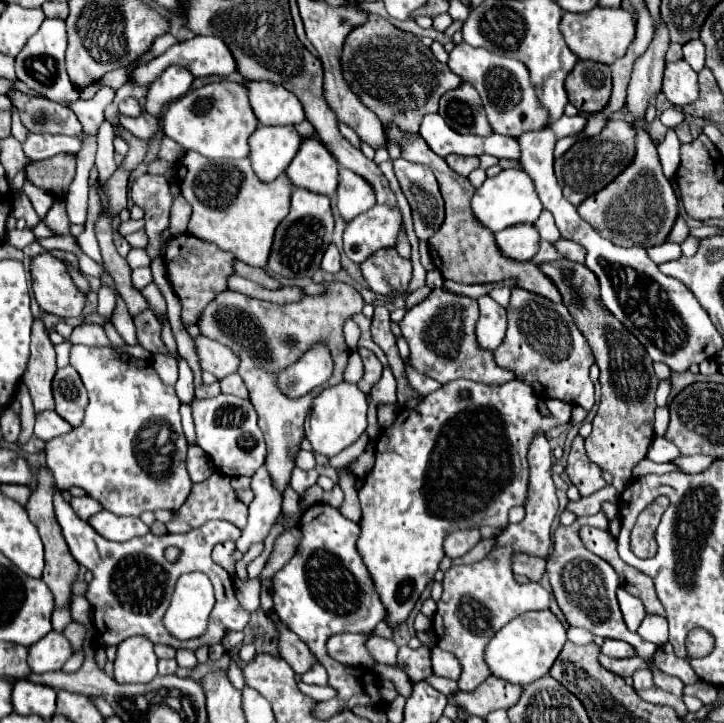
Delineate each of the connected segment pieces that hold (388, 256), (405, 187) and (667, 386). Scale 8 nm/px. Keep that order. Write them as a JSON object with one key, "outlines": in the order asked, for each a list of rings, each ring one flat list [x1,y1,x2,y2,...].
{"outlines":[[[393,246,371,254,361,264,361,270,373,292,391,298,405,294,411,280,411,262,401,258]],[[403,158,395,160,395,176,413,210,415,232,419,240,429,240,443,224,443,198,433,172,427,166,411,164]],[[661,380,655,392,655,402,657,406,666,406,667,399,671,392,671,380]]]}

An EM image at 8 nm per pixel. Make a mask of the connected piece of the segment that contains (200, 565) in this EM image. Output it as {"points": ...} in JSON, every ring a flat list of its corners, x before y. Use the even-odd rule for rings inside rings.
{"points":[[55,490,53,494,55,504,55,518,63,530,65,542,73,554,73,558,93,572,93,580,89,582,87,600,93,606,93,626,95,626,95,642,99,646,111,646,119,644,131,636,145,636,153,644,169,644,173,648,191,648,195,650,201,644,219,644,223,634,229,630,243,630,249,622,249,612,245,612,237,598,235,598,235,586,227,570,217,566,211,560,211,550,219,542,235,542,241,536,241,530,235,528,231,522,213,520,207,522,195,530,189,530,185,534,145,534,137,536,127,542,109,542,103,536,99,536,85,520,81,520,69,502,63,500,63,494],[169,546,179,548,177,562,169,562,165,558,165,550],[185,572,205,572,215,588,215,608,211,610,209,622,207,622,207,634,193,638,193,640,177,640,167,632,163,626,163,616,171,604,171,596,175,590,175,582]]}

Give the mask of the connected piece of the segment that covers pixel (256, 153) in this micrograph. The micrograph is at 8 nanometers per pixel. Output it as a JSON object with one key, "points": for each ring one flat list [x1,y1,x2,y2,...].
{"points":[[257,126,249,136,249,160,259,180,271,182,283,174,301,142,293,126]]}

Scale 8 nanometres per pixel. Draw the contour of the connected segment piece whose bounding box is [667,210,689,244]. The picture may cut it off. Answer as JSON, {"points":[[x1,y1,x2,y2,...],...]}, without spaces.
{"points":[[679,210,679,214,677,214,677,220,675,220,673,228,671,228,669,236,667,236,667,242,675,242,675,244,681,244,681,242,683,242,683,240,689,236,689,228,687,228,685,220,681,218,681,210]]}

